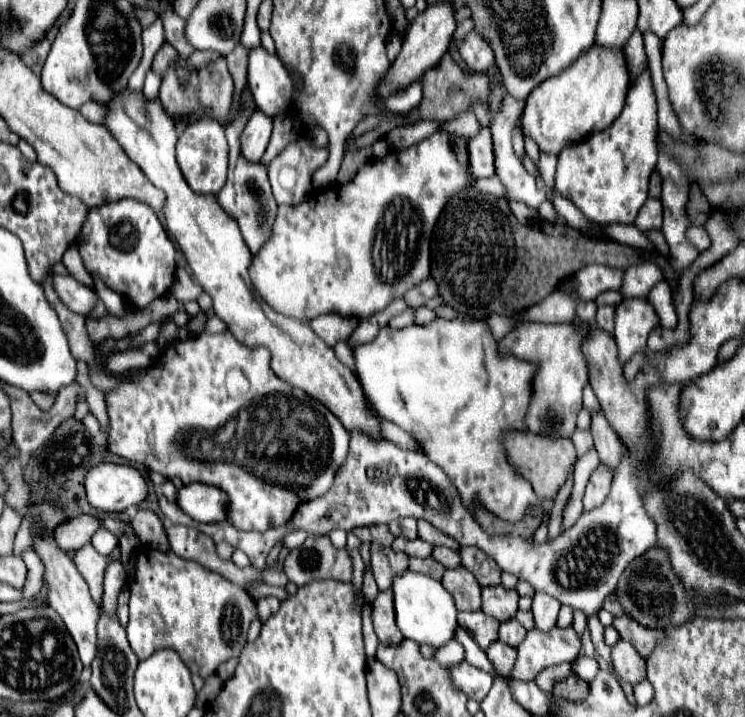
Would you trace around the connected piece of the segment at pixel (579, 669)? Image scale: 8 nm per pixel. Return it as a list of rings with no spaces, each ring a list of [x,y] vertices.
[[[578,657],[576,663],[574,663],[574,671],[578,673],[578,677],[582,677],[584,681],[592,681],[598,671],[600,671],[600,665],[594,657]]]

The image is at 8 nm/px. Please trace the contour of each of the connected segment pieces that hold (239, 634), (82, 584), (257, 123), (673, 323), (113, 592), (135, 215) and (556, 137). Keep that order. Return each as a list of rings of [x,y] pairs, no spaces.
[[[142,549],[136,555],[134,571],[130,575],[130,621],[126,627],[130,647],[138,659],[148,659],[158,649],[176,649],[182,655],[182,661],[190,667],[192,673],[208,677],[216,667],[230,657],[238,657],[246,645],[246,631],[250,621],[256,619],[256,603],[244,587],[234,585],[220,573],[198,565],[196,561],[186,561],[172,551]]]
[[[46,537],[46,541],[38,541],[38,545],[34,545],[36,553],[42,557],[44,565],[46,565],[46,585],[50,587],[48,591],[48,605],[54,607],[56,613],[60,613],[62,621],[66,623],[72,639],[78,645],[78,653],[82,663],[88,667],[92,663],[92,659],[96,657],[98,651],[98,633],[96,633],[96,625],[98,625],[98,617],[100,617],[100,607],[92,601],[90,591],[86,581],[82,579],[82,575],[78,573],[76,565],[66,557],[64,551],[60,551],[54,543],[54,537]]]
[[[256,111],[242,137],[240,137],[240,143],[242,143],[242,155],[248,159],[248,161],[254,161],[258,163],[262,153],[266,151],[266,145],[268,145],[268,139],[272,135],[272,127],[274,127],[274,121],[270,119],[270,115],[262,113],[262,111]]]
[[[660,281],[649,292],[648,299],[653,305],[662,327],[674,329],[678,324],[678,317],[672,303],[672,292],[666,281]]]
[[[112,563],[108,569],[106,569],[106,575],[104,575],[104,611],[106,613],[116,613],[116,603],[118,603],[118,593],[122,591],[124,587],[124,581],[126,581],[126,571],[122,567],[122,563]]]
[[[120,199],[88,207],[80,239],[78,251],[86,271],[98,275],[108,289],[124,295],[130,305],[142,309],[152,299],[168,293],[176,271],[176,245],[146,203]]]
[[[594,45],[578,61],[566,67],[558,77],[550,77],[534,87],[520,115],[522,135],[536,141],[542,153],[558,155],[566,145],[582,141],[606,127],[618,117],[628,93],[628,71],[622,51],[604,51]]]

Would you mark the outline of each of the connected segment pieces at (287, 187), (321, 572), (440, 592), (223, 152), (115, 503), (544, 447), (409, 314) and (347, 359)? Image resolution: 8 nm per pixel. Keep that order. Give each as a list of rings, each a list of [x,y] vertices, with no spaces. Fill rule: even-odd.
[[[294,141],[290,143],[270,165],[268,165],[268,179],[274,191],[274,197],[278,203],[298,203],[304,201],[310,193],[310,189],[302,189],[302,183],[310,181],[310,163],[312,167],[322,167],[328,159],[328,151],[326,149],[314,149],[310,153],[310,145],[306,141]]]
[[[316,535],[292,549],[284,561],[286,577],[296,585],[306,585],[316,579],[338,577],[340,581],[352,579],[352,559],[346,549],[336,549],[332,541]]]
[[[406,571],[404,575],[394,579],[394,609],[396,623],[404,637],[410,637],[418,643],[426,643],[432,647],[442,647],[456,637],[458,629],[458,609],[454,605],[454,597],[444,589],[440,581],[430,575]]]
[[[208,115],[190,121],[178,137],[176,159],[178,159],[178,167],[184,175],[184,179],[192,187],[192,191],[216,195],[218,189],[222,189],[222,185],[226,181],[226,169],[228,169],[228,143],[226,143],[224,127]]]
[[[100,463],[86,475],[84,487],[90,505],[104,513],[120,513],[148,495],[146,477],[132,465]]]
[[[506,433],[504,435],[504,449],[506,449],[506,459],[510,465],[526,479],[532,483],[536,495],[540,497],[552,497],[558,493],[558,489],[564,485],[570,469],[574,467],[578,453],[572,445],[570,439],[558,439],[558,441],[548,441],[544,437],[534,437],[532,433]]]
[[[408,307],[404,313],[392,317],[392,319],[390,319],[390,325],[394,325],[394,327],[404,327],[404,325],[408,325],[408,323],[414,323],[414,313],[416,313],[416,309]]]
[[[339,341],[333,348],[336,357],[356,374],[355,361],[347,341]]]

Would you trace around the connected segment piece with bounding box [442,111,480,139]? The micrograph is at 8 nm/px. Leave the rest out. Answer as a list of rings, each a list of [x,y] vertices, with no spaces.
[[[466,111],[464,115],[456,117],[456,121],[450,121],[450,123],[446,123],[442,127],[442,131],[458,133],[458,135],[462,135],[466,139],[474,137],[478,133],[478,129],[480,129],[480,123],[478,123],[478,119],[476,119],[476,115],[472,111]]]

